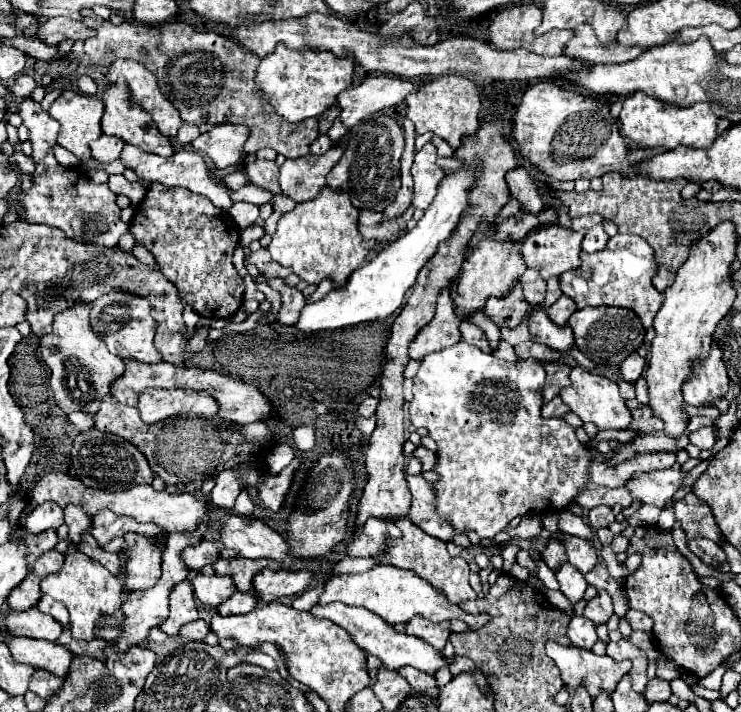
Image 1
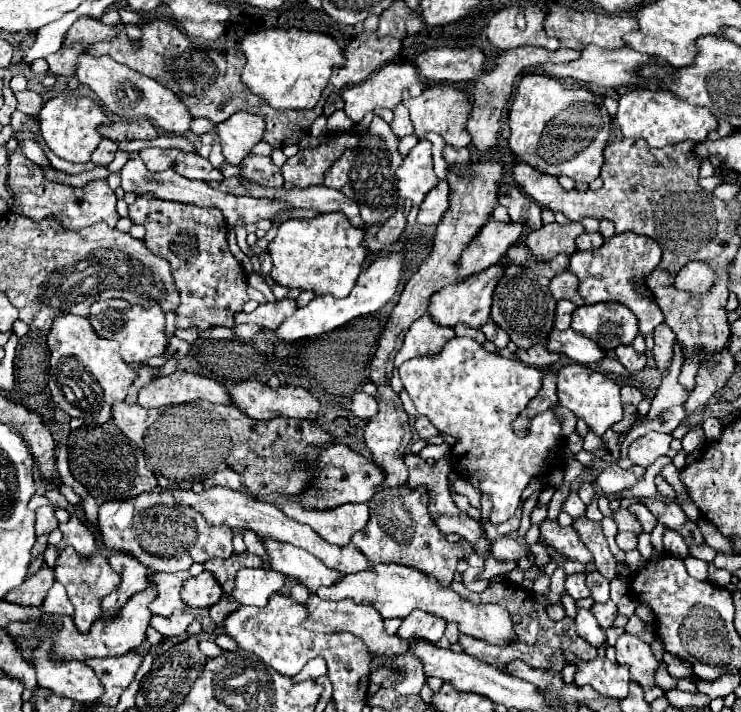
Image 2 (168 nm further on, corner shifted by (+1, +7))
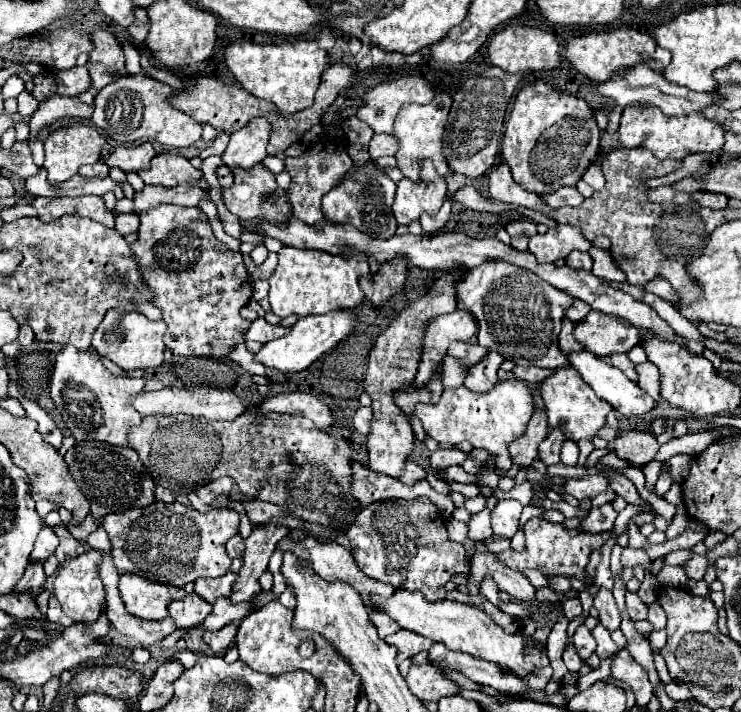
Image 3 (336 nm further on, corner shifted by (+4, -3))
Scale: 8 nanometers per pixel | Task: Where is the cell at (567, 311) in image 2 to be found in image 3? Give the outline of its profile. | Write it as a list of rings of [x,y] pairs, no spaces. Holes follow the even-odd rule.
[[[563,318],[563,328],[561,328],[561,334],[559,334],[559,348],[561,352],[577,352],[577,350],[583,350],[583,346],[573,338],[571,334],[573,330],[573,322],[569,318]]]

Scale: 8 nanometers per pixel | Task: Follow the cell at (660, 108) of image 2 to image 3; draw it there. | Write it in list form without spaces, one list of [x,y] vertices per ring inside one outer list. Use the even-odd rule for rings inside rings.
[[[627,106],[621,114],[619,140],[625,148],[647,148],[657,160],[683,160],[693,152],[719,152],[723,148],[723,130],[719,124],[707,120],[699,112],[689,112],[683,116],[665,116],[659,108]]]

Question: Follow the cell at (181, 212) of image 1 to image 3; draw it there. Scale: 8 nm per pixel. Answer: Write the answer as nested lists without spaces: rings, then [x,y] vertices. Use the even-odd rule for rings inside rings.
[[[159,204],[157,208],[141,212],[139,218],[139,240],[131,244],[131,248],[137,256],[137,262],[141,264],[145,282],[155,292],[153,304],[163,310],[163,322],[167,324],[167,334],[163,336],[165,346],[179,356],[225,356],[237,342],[243,342],[243,330],[249,328],[249,322],[241,318],[239,310],[249,302],[253,286],[241,254],[231,252],[215,238],[207,214],[199,206],[185,208],[175,204]]]

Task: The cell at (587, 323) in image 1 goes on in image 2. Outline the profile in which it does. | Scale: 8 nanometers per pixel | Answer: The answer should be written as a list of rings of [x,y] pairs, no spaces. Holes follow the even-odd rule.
[[[600,302],[600,304],[584,304],[584,306],[576,308],[576,310],[574,310],[574,320],[572,320],[572,330],[574,330],[574,332],[580,332],[580,334],[584,334],[584,336],[588,336],[588,338],[592,338],[592,340],[604,350],[604,354],[614,356],[614,354],[610,354],[610,352],[612,352],[616,346],[620,346],[620,344],[630,344],[630,342],[636,338],[636,334],[638,334],[638,322],[636,322],[636,316],[634,316],[624,304],[620,304],[620,302]]]

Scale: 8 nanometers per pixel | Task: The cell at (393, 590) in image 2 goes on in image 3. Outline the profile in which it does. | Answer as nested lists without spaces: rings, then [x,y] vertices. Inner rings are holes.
[[[395,590],[393,596],[389,598],[377,598],[371,596],[373,600],[373,612],[385,612],[391,616],[401,628],[413,630],[421,636],[427,636],[435,642],[445,642],[449,650],[459,650],[467,652],[475,658],[489,660],[499,664],[505,670],[515,672],[517,676],[525,678],[527,674],[535,672],[533,664],[527,664],[523,660],[524,637],[533,636],[536,632],[536,622],[531,619],[528,628],[521,634],[505,634],[501,626],[497,626],[483,610],[477,610],[473,604],[463,604],[455,600],[439,600],[439,602],[427,602],[421,592],[409,592],[409,590]]]

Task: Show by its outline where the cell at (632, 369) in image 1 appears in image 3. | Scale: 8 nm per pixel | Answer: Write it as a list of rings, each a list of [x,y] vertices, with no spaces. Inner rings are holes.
[[[613,354],[613,356],[611,356],[611,364],[613,364],[615,368],[623,370],[623,372],[625,372],[625,376],[627,376],[631,382],[637,382],[639,374],[637,374],[637,370],[635,370],[635,364],[633,364],[633,362],[631,362],[627,356]]]

